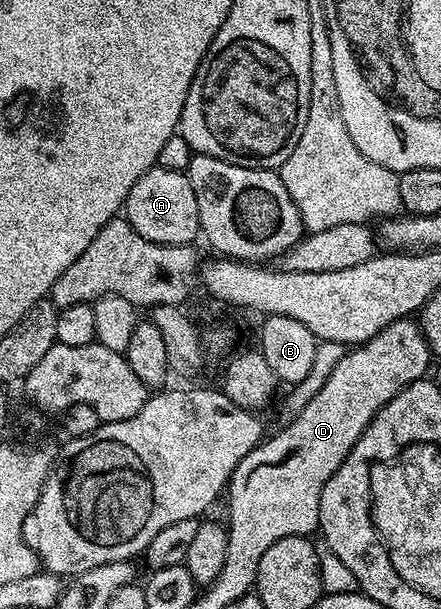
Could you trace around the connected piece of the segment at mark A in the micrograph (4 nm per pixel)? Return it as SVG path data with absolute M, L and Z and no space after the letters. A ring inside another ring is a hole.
M156 166L144 172L139 182L131 186L131 194L127 194L125 199L123 216L139 235L156 244L192 245L201 231L195 190L186 173Z

